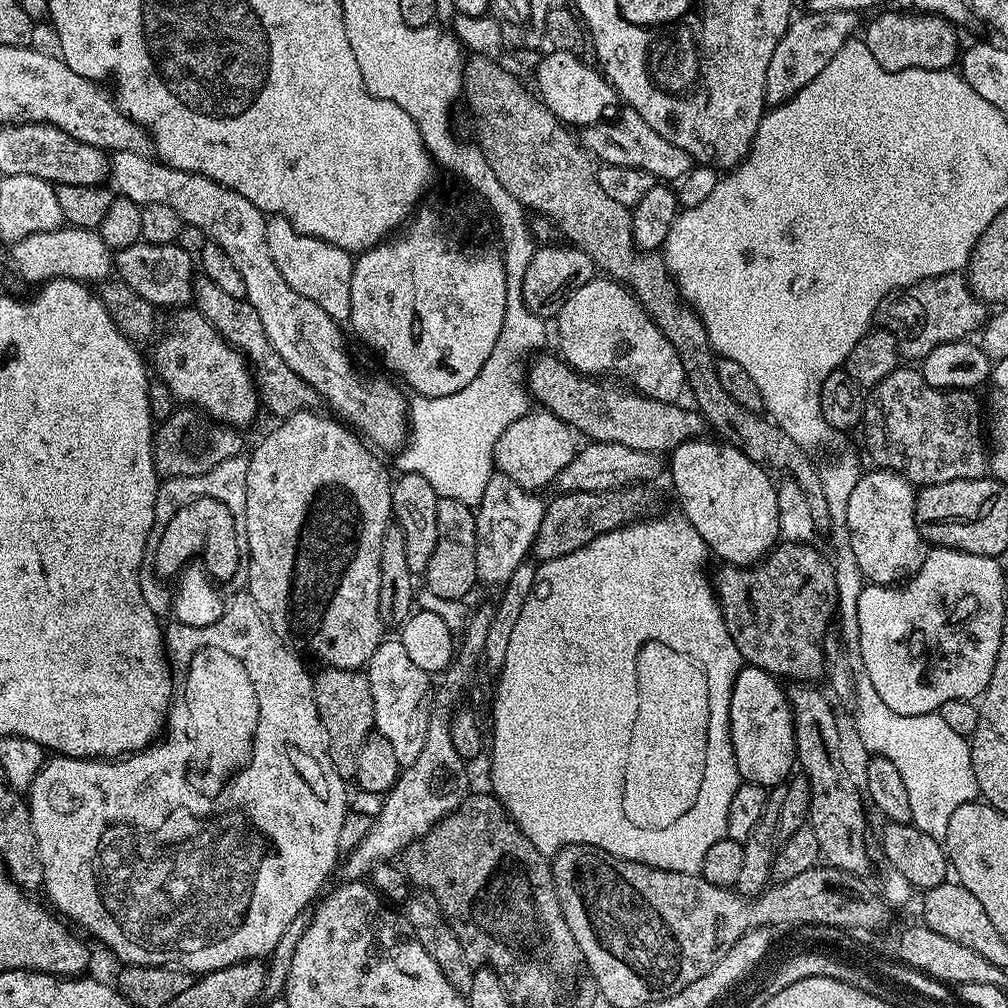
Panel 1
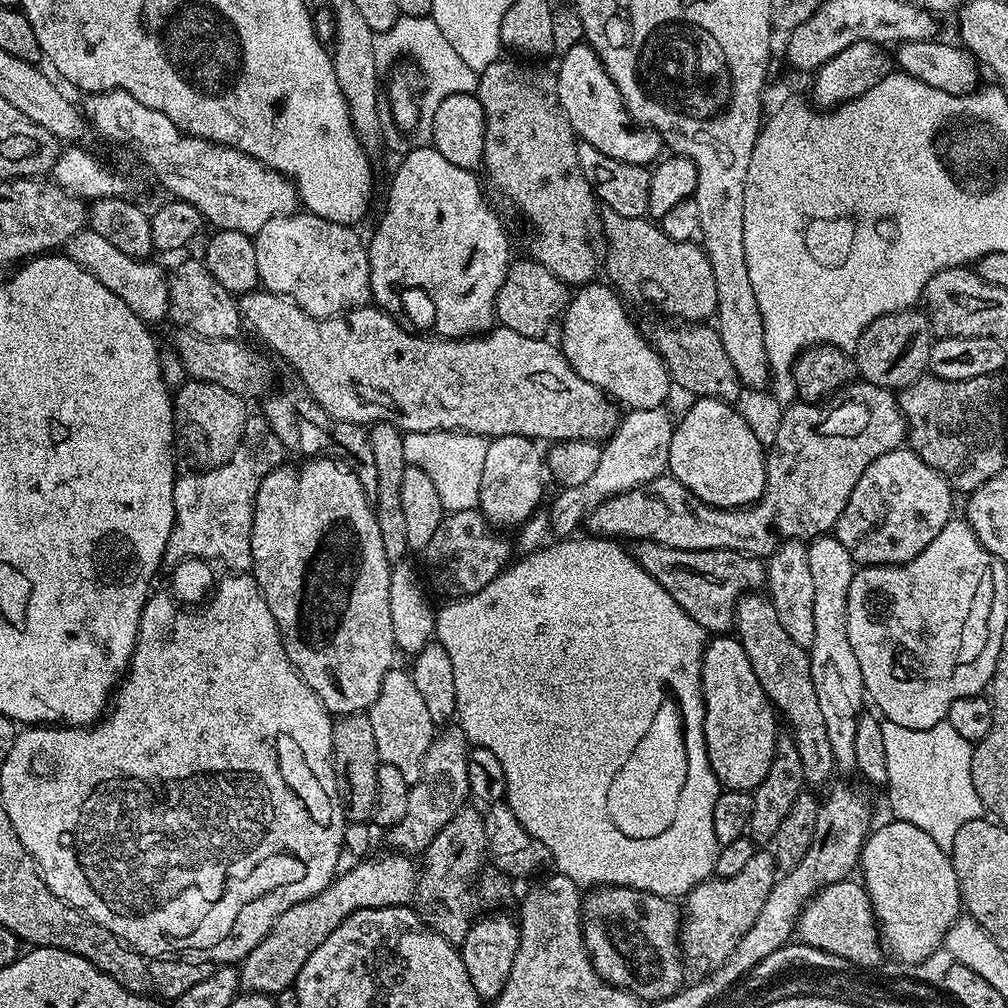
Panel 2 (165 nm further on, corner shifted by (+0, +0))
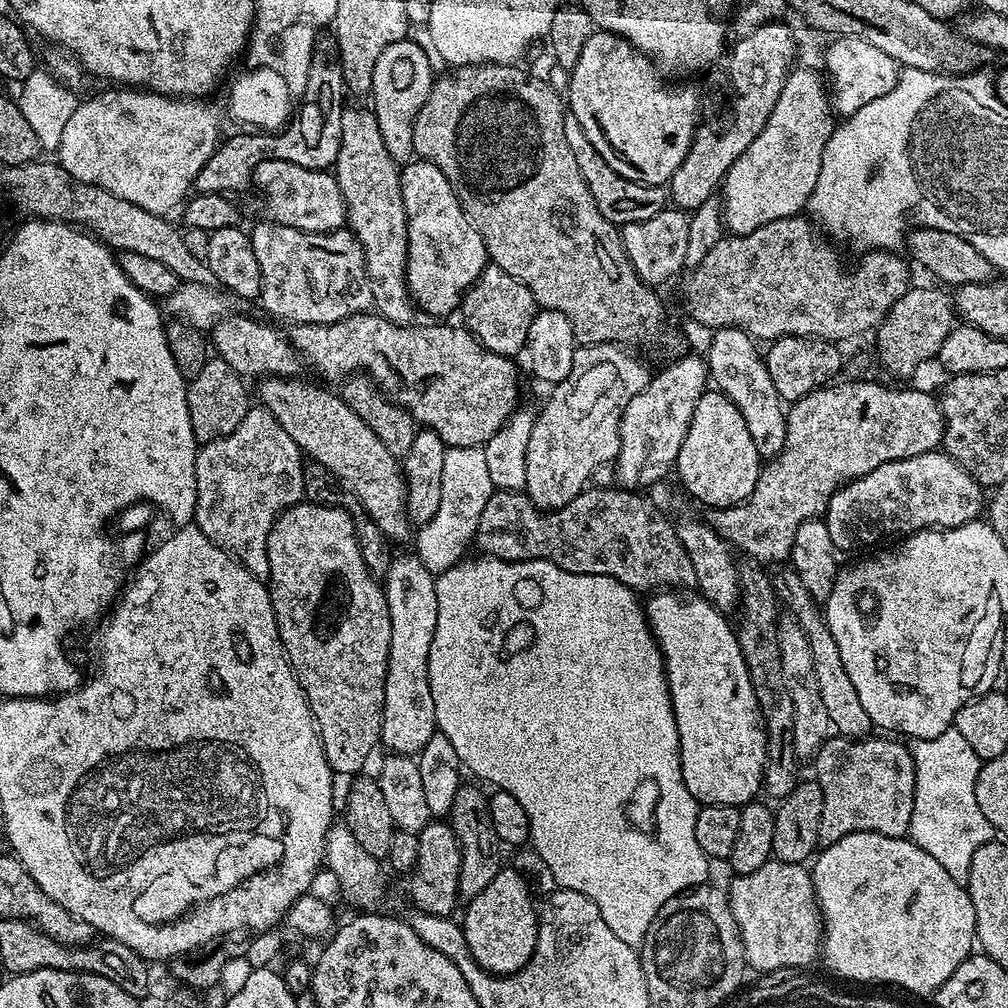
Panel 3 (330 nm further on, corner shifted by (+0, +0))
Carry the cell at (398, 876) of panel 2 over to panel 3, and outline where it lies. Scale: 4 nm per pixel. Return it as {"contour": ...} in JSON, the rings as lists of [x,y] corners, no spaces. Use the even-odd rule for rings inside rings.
{"contour":[[[433,819],[418,833],[418,856],[416,865],[407,873],[408,896],[412,899],[416,912],[435,916],[453,915],[458,905],[458,878],[460,877],[460,844],[456,841],[456,831],[451,823],[443,819]]]}

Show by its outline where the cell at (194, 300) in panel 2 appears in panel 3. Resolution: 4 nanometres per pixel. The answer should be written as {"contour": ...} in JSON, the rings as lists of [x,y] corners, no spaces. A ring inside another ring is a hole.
{"contour":[[[225,315],[210,329],[210,344],[215,355],[222,357],[241,378],[256,376],[267,378],[269,376],[282,376],[292,378],[302,368],[302,361],[292,348],[287,335],[283,331],[271,328],[260,320],[251,320],[248,316]]]}

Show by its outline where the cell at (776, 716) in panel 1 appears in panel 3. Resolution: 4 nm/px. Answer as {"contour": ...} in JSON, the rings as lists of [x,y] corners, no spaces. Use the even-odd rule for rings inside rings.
{"contour":[[[660,590],[646,600],[648,625],[664,654],[664,672],[668,676],[674,722],[678,726],[682,782],[686,782],[686,790],[690,790],[700,806],[751,804],[759,797],[756,795],[761,795],[766,762],[766,734],[758,698],[754,686],[750,686],[750,674],[733,625],[728,625],[729,617],[699,594],[693,594],[689,600],[684,596],[687,595],[676,590]]]}

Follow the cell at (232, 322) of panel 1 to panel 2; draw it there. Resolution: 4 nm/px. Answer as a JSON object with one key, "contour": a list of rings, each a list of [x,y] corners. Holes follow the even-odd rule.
{"contour":[[[284,388],[276,393],[273,391],[263,401],[265,404],[262,415],[270,430],[274,430],[280,445],[289,453],[301,452],[301,457],[304,458],[335,458],[343,462],[352,469],[358,482],[362,482],[364,493],[370,498],[376,497],[378,469],[374,466],[374,453],[370,450],[368,428],[363,424],[334,419],[330,414],[326,414],[326,410],[322,410],[322,406],[318,406],[307,392],[296,388]]]}

